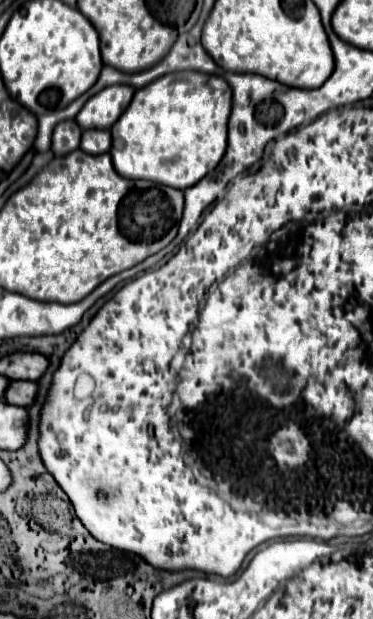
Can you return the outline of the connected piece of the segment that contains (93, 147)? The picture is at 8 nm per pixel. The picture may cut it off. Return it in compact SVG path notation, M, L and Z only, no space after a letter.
M84 130L82 132L80 148L84 152L102 154L102 152L110 150L110 144L112 144L112 136L110 136L108 130Z

